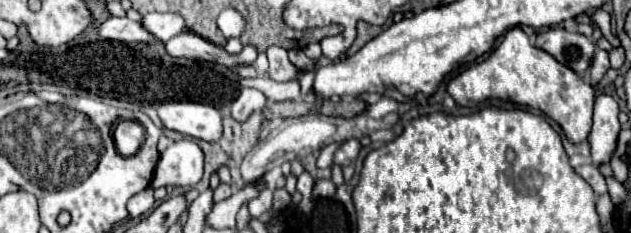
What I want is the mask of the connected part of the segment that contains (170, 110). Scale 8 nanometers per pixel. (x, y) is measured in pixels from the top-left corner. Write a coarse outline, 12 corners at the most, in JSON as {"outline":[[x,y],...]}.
{"outline":[[196,101],[158,107],[164,127],[202,141],[222,137],[222,115]]}

